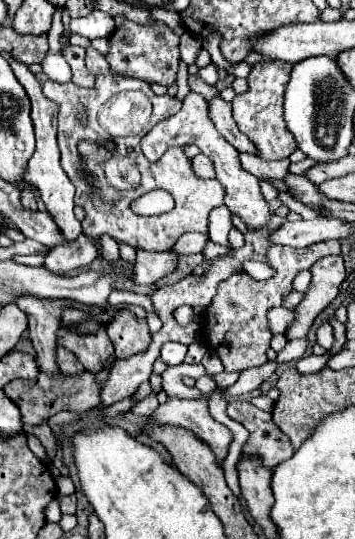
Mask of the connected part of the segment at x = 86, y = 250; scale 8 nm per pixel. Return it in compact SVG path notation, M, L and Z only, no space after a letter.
M81 233L81 237L69 245L57 245L49 251L45 265L49 271L53 273L67 273L73 271L81 265L91 265L91 261L99 255L97 247L89 241L89 237L85 233Z

